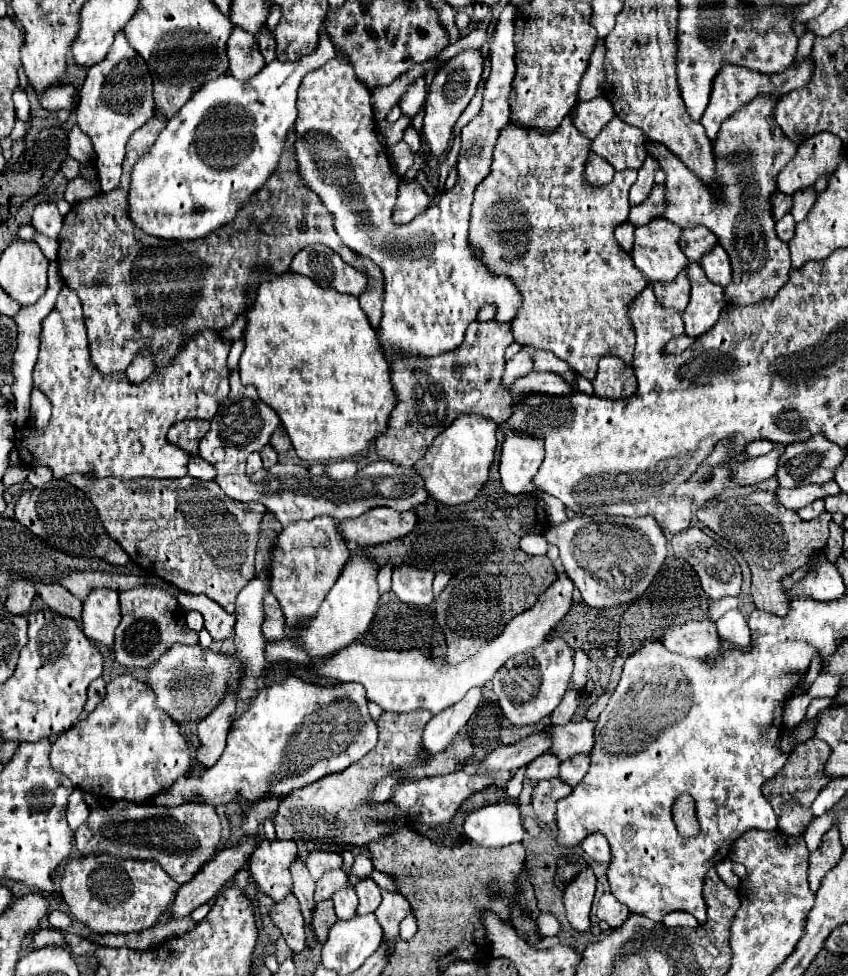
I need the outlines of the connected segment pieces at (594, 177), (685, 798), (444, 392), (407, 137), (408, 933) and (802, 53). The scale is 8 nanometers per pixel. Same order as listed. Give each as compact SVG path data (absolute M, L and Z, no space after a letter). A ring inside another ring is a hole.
M594 153L588 157L584 167L584 177L592 187L610 183L612 175L614 175L614 169L612 165L608 165L608 161L604 161L600 155L594 155Z
M682 794L678 797L678 801L674 803L674 823L680 831L680 835L684 837L692 837L698 833L698 819L696 819L696 811L694 811L694 799L689 794Z
M472 321L472 325L468 325L466 329L466 337L460 349L442 353L440 357L428 357L424 361L416 361L414 357L404 357L396 361L396 365L392 365L392 385L398 395L398 407L394 409L390 417L388 433L376 439L378 455L382 459L388 459L390 463L412 467L416 465L416 461L420 461L426 455L432 441L444 429L448 429L454 423L454 419L462 413L480 413L498 425L508 421L512 415L514 401L510 397L510 391L506 391L506 387L502 385L502 375L504 375L504 365L506 365L504 351L510 343L512 343L510 323L498 325L496 321L486 321L486 323Z
M408 127L408 129L404 131L402 141L410 147L410 151L412 151L412 153L416 153L416 151L420 149L420 135L414 131L414 127Z
M408 915L402 923L400 923L400 937L402 939L410 939L416 933L416 919L412 915Z
M806 33L798 43L798 51L796 51L796 59L794 61L804 61L812 51L812 43L814 43L814 33Z

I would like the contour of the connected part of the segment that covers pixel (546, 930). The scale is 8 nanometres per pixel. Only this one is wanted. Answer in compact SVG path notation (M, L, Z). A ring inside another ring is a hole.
M542 913L538 917L538 933L542 937L554 937L558 933L558 929L560 929L560 923L558 923L558 919L554 915Z

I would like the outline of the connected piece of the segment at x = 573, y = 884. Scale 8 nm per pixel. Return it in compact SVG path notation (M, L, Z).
M590 867L582 869L562 891L566 919L576 931L590 929L590 907L596 891L596 877Z

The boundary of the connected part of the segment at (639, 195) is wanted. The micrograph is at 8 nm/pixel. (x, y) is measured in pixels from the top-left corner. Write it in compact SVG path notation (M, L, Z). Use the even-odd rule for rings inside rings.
M648 157L648 159L644 161L644 165L640 167L640 171L638 171L636 183L634 183L632 189L630 189L630 197L628 197L630 207L640 205L640 203L644 203L644 201L648 199L648 195L650 195L650 191L652 191L652 185L654 185L654 175L656 175L656 171L658 171L656 161L652 161L652 157Z

